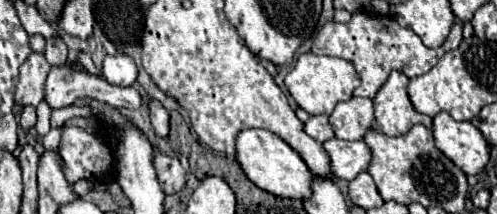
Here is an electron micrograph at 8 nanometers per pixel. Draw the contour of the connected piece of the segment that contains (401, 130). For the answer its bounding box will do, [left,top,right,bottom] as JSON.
[374,72,432,136]

